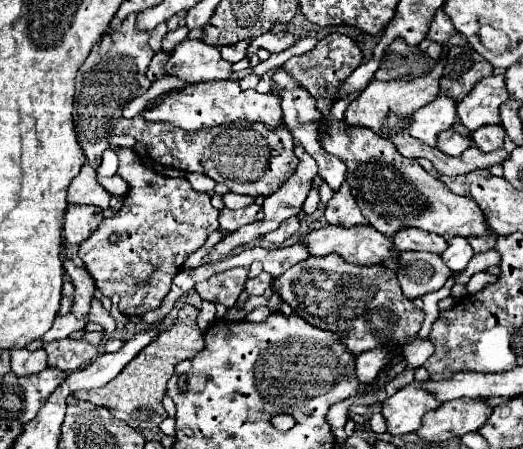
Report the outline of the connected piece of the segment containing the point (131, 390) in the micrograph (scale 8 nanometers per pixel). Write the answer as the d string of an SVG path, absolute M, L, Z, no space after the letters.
M185 305L179 311L179 317L175 319L175 323L167 331L159 333L155 341L149 343L133 361L129 361L129 365L125 365L125 369L113 381L109 381L99 389L77 391L75 397L107 409L115 409L117 419L125 421L133 429L145 431L159 425L167 417L167 411L163 409L161 399L163 399L167 381L173 375L175 365L183 359L195 357L203 349L203 331L197 327L197 321L195 321L197 313L199 313L197 307Z

